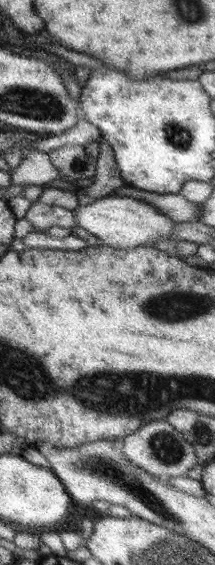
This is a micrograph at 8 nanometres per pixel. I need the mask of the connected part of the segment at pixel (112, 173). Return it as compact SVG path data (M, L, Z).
M104 140L99 141L100 154L96 159L96 170L94 173L95 181L91 186L79 188L78 203L89 205L90 202L97 201L98 198L113 196L114 191L126 185L120 176L114 151Z

